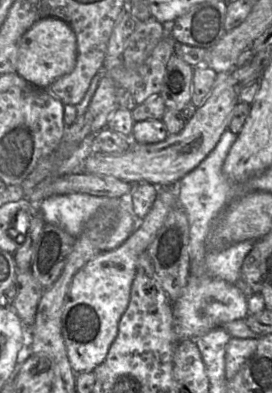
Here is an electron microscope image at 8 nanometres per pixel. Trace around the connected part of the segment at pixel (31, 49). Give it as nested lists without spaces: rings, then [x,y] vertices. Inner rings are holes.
[[[47,17],[34,23],[18,44],[16,73],[41,89],[47,89],[56,79],[70,73],[76,64],[77,41],[72,28],[63,20]]]

